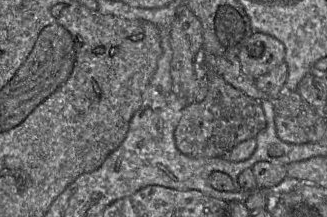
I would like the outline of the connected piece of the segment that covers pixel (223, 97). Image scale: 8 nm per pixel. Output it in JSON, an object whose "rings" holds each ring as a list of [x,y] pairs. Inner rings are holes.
{"rings":[[[208,73],[208,93],[200,101],[187,104],[174,132],[177,148],[192,158],[223,157],[242,141],[254,138],[266,127],[260,102],[227,83],[216,73]]]}

